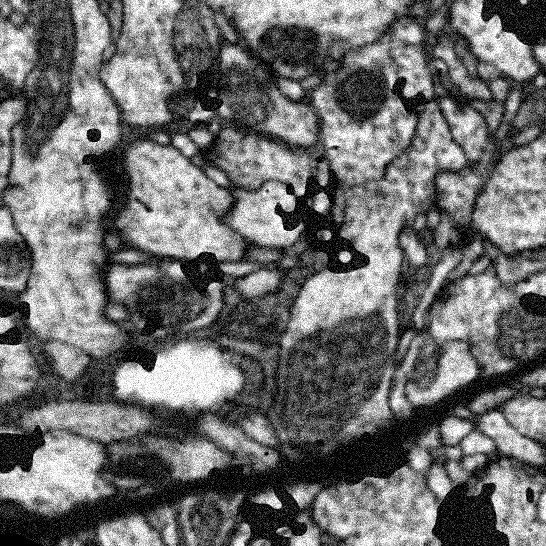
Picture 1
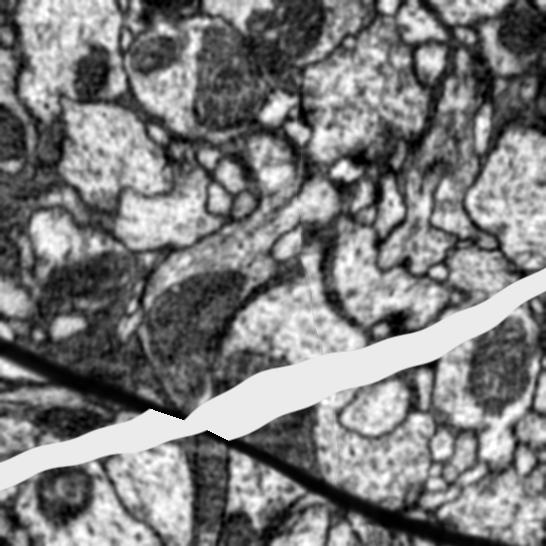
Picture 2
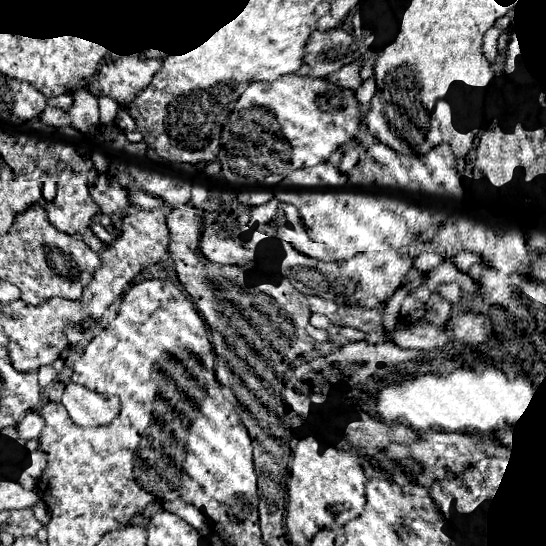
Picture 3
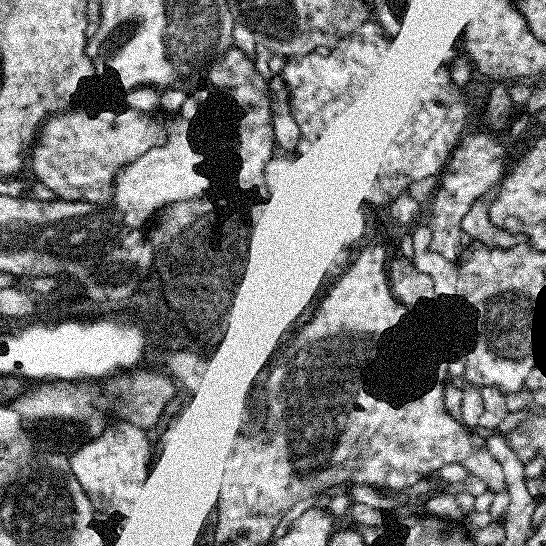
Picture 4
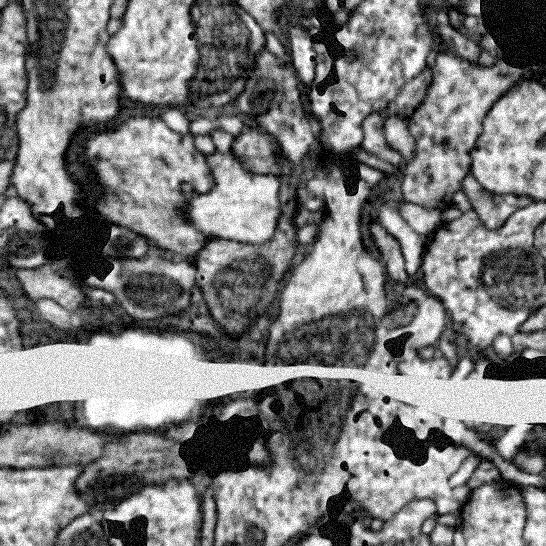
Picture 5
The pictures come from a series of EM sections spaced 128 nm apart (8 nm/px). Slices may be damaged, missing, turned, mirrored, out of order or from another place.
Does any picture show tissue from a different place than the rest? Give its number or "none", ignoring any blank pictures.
none

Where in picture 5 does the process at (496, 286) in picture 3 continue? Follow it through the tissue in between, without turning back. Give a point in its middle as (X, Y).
(73, 81)

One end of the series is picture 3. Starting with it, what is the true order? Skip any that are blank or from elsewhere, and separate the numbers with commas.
3, 2, 4, 5, 1

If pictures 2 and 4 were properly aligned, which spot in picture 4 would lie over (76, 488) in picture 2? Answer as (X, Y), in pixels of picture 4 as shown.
(49, 489)

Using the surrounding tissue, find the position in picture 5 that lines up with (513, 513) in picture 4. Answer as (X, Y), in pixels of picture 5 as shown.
(474, 505)

